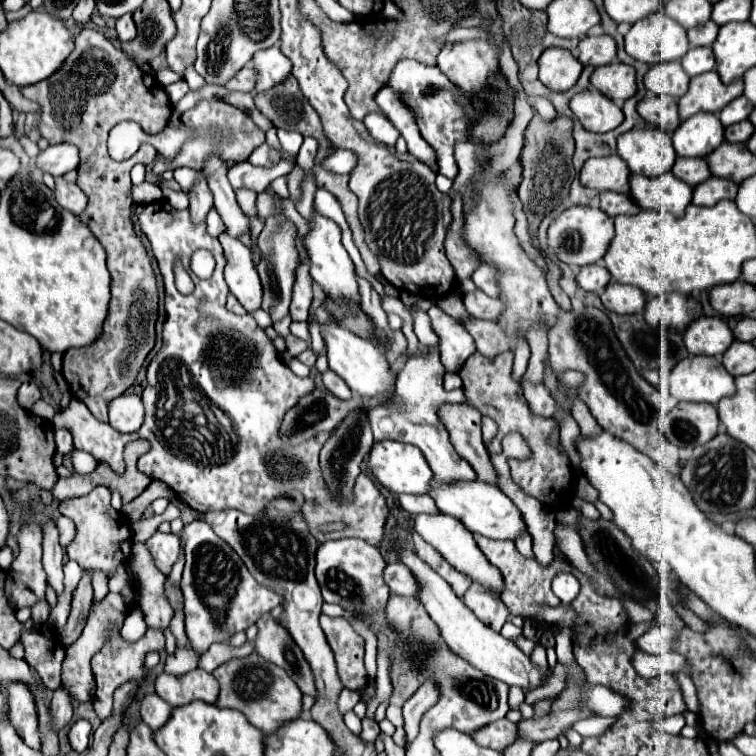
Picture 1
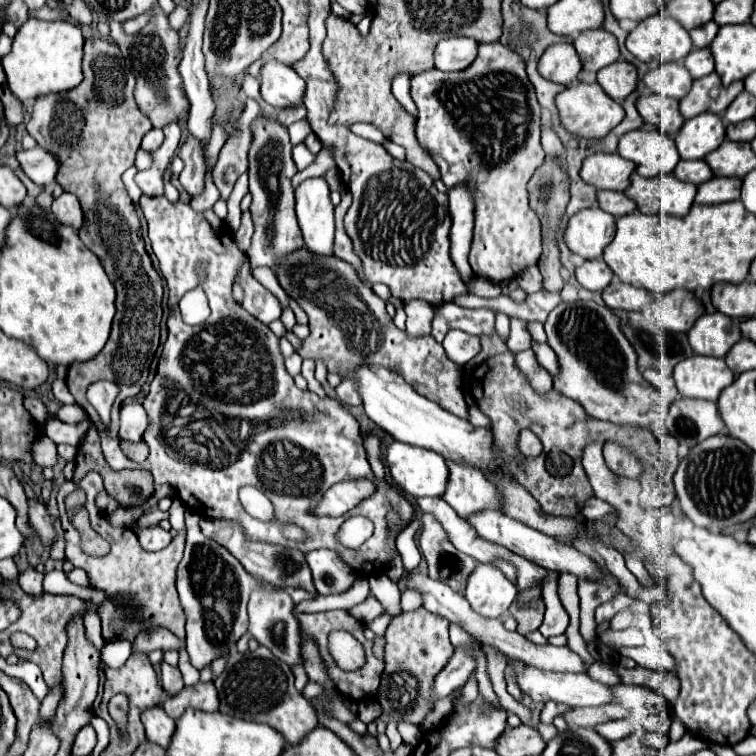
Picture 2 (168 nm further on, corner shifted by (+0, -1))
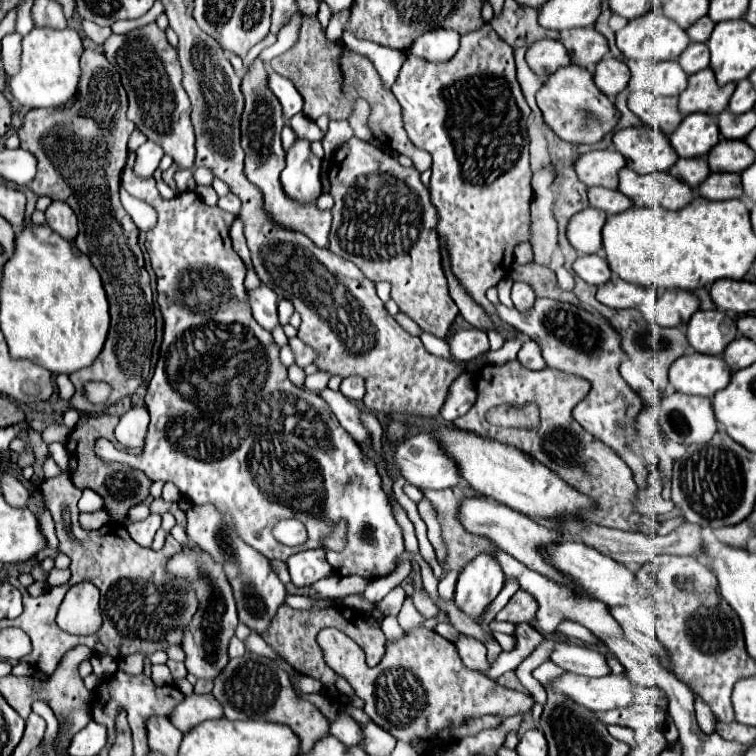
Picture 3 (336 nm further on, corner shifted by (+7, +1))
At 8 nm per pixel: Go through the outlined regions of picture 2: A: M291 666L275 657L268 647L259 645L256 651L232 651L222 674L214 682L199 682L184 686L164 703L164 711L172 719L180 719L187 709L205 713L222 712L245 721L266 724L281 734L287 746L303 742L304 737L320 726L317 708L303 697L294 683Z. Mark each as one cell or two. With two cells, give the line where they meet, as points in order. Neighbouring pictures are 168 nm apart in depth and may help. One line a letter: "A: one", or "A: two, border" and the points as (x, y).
A: two, border (213, 682), (218, 695), (219, 711)

